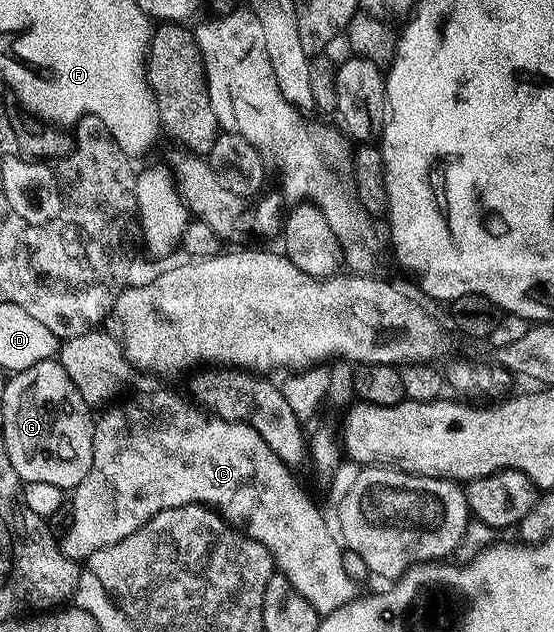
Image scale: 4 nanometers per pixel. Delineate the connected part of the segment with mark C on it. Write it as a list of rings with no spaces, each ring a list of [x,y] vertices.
[[[141,393],[122,405],[117,404],[110,404],[104,410],[106,413],[96,418],[91,467],[77,488],[72,490],[73,522],[65,538],[62,536],[59,541],[66,555],[88,559],[95,555],[95,551],[111,547],[111,543],[119,543],[119,539],[127,539],[131,531],[139,531],[139,527],[159,515],[159,511],[171,511],[184,505],[203,505],[218,513],[234,529],[267,547],[276,572],[287,578],[291,587],[295,587],[295,591],[315,607],[318,615],[333,613],[358,596],[358,582],[343,571],[342,542],[332,528],[329,530],[325,526],[324,515],[297,482],[293,474],[296,472],[279,459],[271,447],[267,447],[263,435],[259,435],[252,425],[210,415],[192,400],[184,401],[173,393]]]

